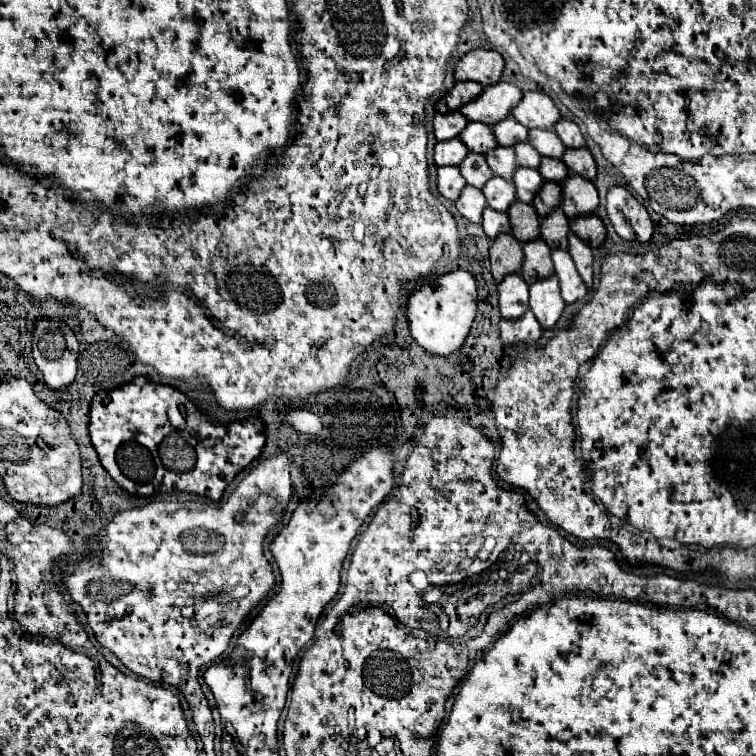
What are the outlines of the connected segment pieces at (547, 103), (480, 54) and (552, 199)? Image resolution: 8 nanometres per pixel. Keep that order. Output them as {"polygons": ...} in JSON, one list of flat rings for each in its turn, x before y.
{"polygons":[[[522,91,520,103,512,109,512,117,528,129,552,129,554,123,562,119,558,107,544,91]],[[474,49,466,53,454,67,456,81,476,81,482,87,500,81,504,69,504,59,498,51]],[[544,181,542,187,538,189,532,205,540,217,546,217,550,211,554,211,560,205,560,185,552,183,552,181]]]}

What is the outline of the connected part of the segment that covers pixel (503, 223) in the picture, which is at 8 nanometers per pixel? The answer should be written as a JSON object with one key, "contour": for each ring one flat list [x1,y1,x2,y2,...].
{"contour":[[486,207,482,213,482,227,490,239,496,239,498,233,510,233,508,215,500,213,496,209,490,209,490,207]]}

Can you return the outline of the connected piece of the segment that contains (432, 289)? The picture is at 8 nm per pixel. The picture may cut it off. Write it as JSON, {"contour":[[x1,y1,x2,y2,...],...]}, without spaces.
{"contour":[[450,271,430,285,422,285,408,297,406,319,412,339,430,353,450,355,464,345,476,317,476,281,468,271]]}

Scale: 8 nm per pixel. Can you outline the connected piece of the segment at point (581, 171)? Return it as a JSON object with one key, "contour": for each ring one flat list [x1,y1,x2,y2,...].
{"contour":[[582,147,582,149,566,149,564,151,564,157,562,161,566,163,566,167,582,177,588,177,590,181,596,177,596,163,594,163,594,157,592,153]]}

